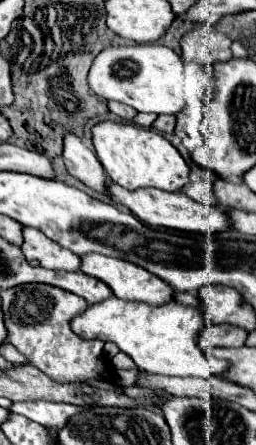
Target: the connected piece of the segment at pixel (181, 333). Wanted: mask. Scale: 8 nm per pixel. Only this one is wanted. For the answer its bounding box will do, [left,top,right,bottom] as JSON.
[71,297,229,379]

